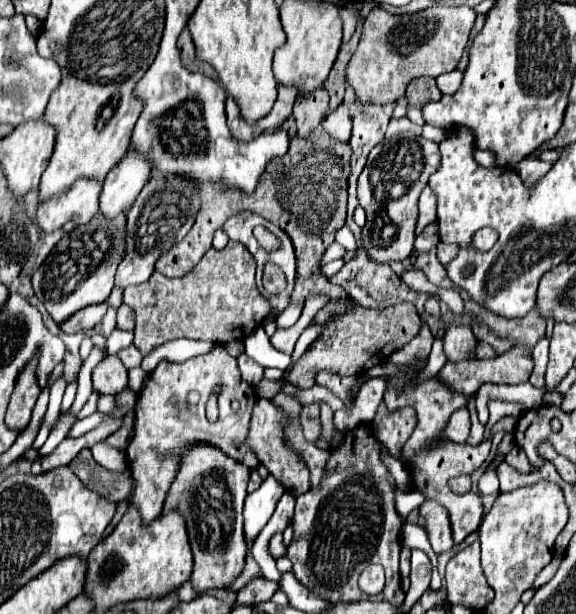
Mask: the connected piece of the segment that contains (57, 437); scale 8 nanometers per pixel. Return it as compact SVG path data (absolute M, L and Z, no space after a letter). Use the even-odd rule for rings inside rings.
M66 415L66 417L60 421L60 425L58 425L56 429L52 429L52 433L48 436L48 441L38 450L38 457L44 457L52 453L52 451L64 441L64 437L68 435L68 431L70 431L70 427L72 427L74 423L76 423L76 421L72 421L70 415Z

